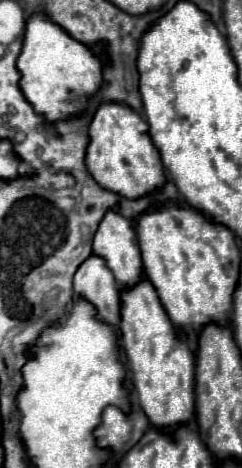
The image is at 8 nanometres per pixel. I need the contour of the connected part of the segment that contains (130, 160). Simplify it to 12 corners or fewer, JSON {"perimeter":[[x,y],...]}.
{"perimeter":[[101,104],[87,170],[137,200],[167,184],[147,122]]}

